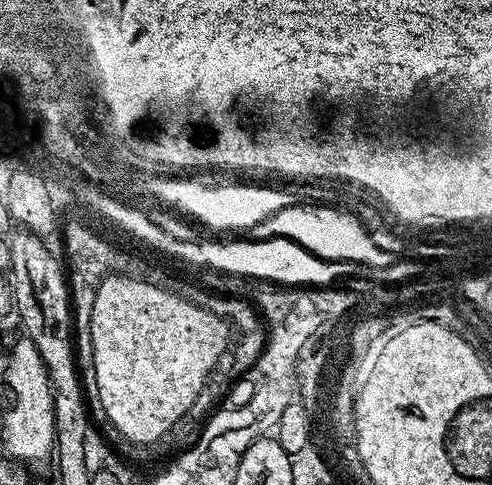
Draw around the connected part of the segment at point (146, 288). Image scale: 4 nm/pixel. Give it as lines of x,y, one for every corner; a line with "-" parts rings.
113,275
106,277
104,282
98,287
98,295
94,299
94,315
92,316
92,342
94,343
94,371
98,375
98,395
102,395
102,407
108,416
108,425
116,428
122,436
128,441
133,441
137,447
151,445
153,441
157,441
162,435
166,435
166,431
170,431
174,427
174,423
178,419
182,419
182,415
186,415
186,411
190,411
190,407
198,400
201,400
204,384
208,381
208,376
212,373
212,368
225,357
230,349
230,339
228,343
228,333
230,334
230,326
227,321
222,320
218,315
214,315
210,311
206,311
202,307
198,307
192,301
187,301
185,297
181,297
179,293
173,293
171,289
166,289
162,285
153,285
151,280
144,279
136,275

